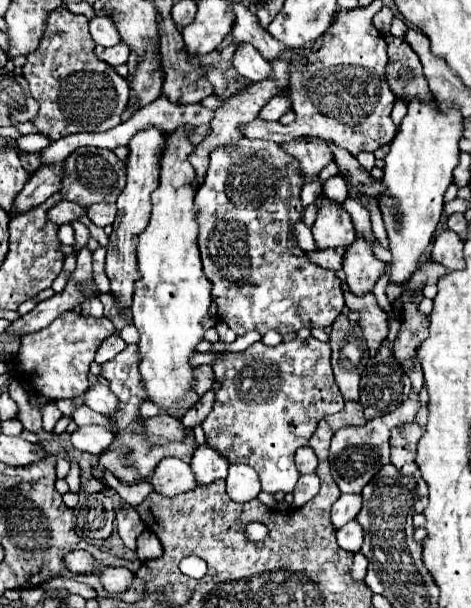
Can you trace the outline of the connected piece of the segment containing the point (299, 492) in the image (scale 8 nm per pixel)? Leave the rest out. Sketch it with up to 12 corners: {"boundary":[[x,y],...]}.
{"boundary":[[302,475],[292,497],[294,507],[302,507],[318,493],[318,475]]}

